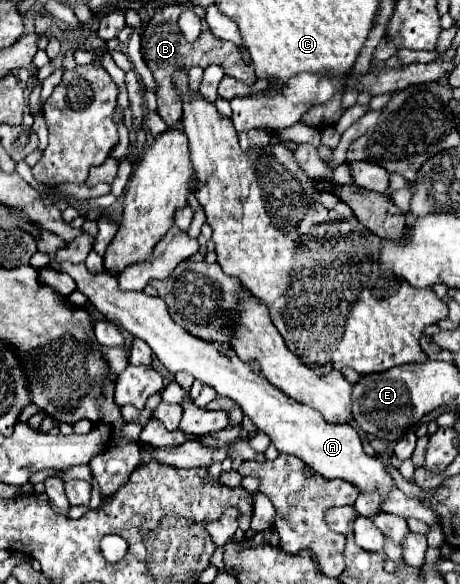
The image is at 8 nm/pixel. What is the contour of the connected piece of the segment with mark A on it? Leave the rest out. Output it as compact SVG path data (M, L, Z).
M40 230L40 236L36 238L36 248L38 252L50 256L50 266L54 270L66 272L72 276L72 280L76 282L76 290L82 292L88 298L88 302L98 312L104 314L106 320L118 324L120 328L130 332L134 338L144 340L152 348L156 358L172 374L188 372L202 384L212 386L220 396L228 396L234 402L238 402L244 414L258 426L258 430L264 430L270 436L278 452L298 456L322 476L328 476L330 480L332 478L348 480L354 486L358 486L358 490L362 492L378 488L382 494L382 500L386 500L394 482L386 474L384 462L380 458L364 454L360 436L354 426L330 424L320 416L318 410L292 400L290 396L280 392L276 386L266 382L256 362L242 362L230 344L206 342L192 336L170 318L164 300L160 300L158 296L152 298L152 296L146 296L144 292L124 292L118 288L116 276L110 276L108 272L94 274L86 268L86 264L72 264L72 262L56 264L56 252L58 248L66 248L66 242L60 236L54 236L54 232Z

